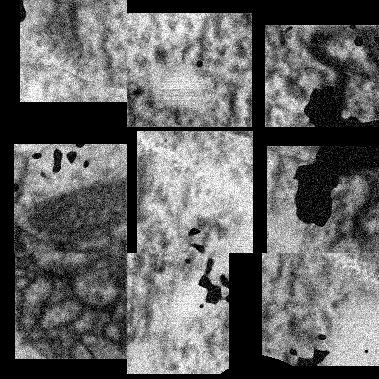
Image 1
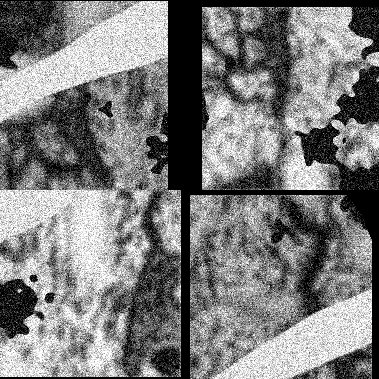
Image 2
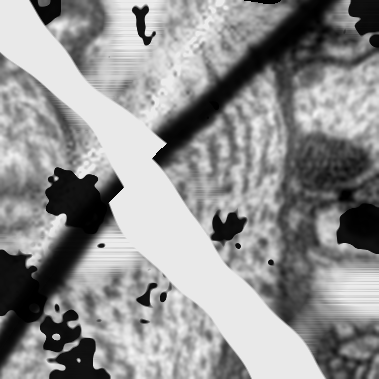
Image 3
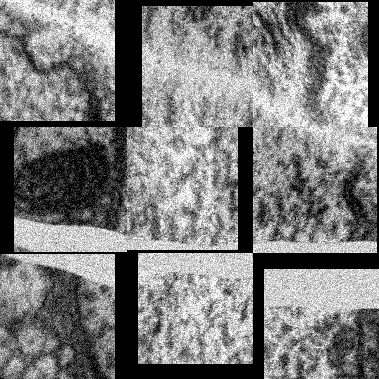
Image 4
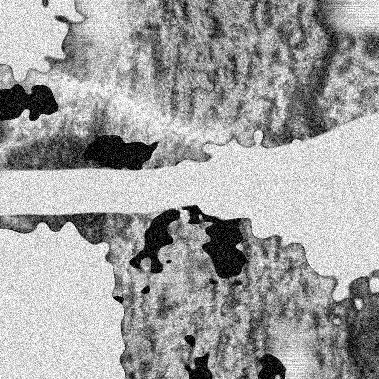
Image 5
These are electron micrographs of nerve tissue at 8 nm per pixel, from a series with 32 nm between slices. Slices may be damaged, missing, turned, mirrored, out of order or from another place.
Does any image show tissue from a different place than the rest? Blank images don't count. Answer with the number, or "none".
none

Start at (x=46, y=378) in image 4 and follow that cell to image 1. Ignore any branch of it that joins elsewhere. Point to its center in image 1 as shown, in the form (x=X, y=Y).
(x=92, y=321)

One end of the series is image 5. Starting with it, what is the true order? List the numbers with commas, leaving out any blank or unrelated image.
5, 3, 1, 2, 4

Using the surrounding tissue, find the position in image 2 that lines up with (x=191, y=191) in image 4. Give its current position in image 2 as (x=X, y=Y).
(x=366, y=144)

